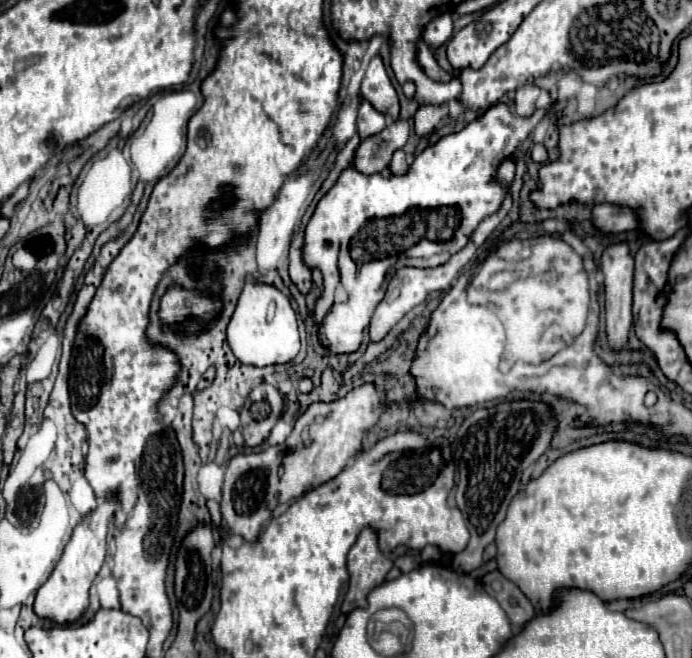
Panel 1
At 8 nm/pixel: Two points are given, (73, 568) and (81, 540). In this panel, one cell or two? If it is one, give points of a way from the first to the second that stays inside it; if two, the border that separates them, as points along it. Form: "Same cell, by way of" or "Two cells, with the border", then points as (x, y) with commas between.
Same cell, by way of (72, 566)

